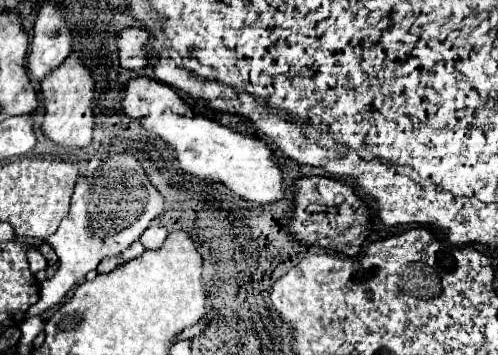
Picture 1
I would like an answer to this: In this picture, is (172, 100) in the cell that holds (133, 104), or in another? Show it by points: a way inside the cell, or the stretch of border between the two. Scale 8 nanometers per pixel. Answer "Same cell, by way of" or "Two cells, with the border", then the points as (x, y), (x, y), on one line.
Same cell, by way of (134, 92)

